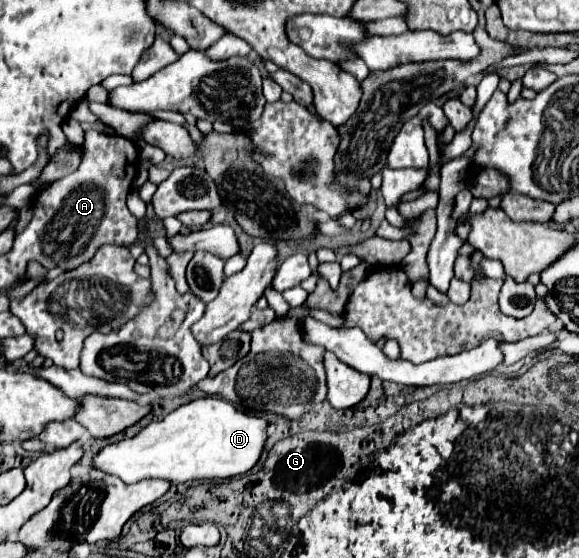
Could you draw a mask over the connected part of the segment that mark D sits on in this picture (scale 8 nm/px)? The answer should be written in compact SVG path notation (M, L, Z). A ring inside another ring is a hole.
M220 397L194 399L162 421L150 423L136 437L104 447L94 465L104 473L120 477L124 483L142 479L166 479L184 483L192 479L226 479L250 471L266 445L268 421L262 415L234 409L232 403Z

